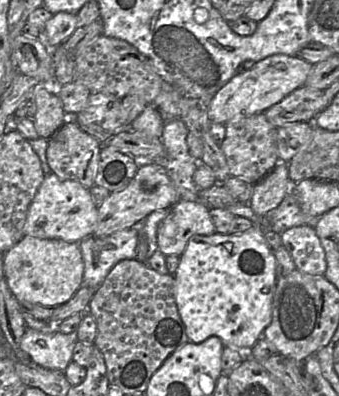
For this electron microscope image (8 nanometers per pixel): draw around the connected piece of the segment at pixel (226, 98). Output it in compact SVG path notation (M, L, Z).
M272 55L256 62L251 69L234 75L207 101L209 120L225 125L232 120L264 113L294 90L304 86L312 68L313 64L298 56Z

